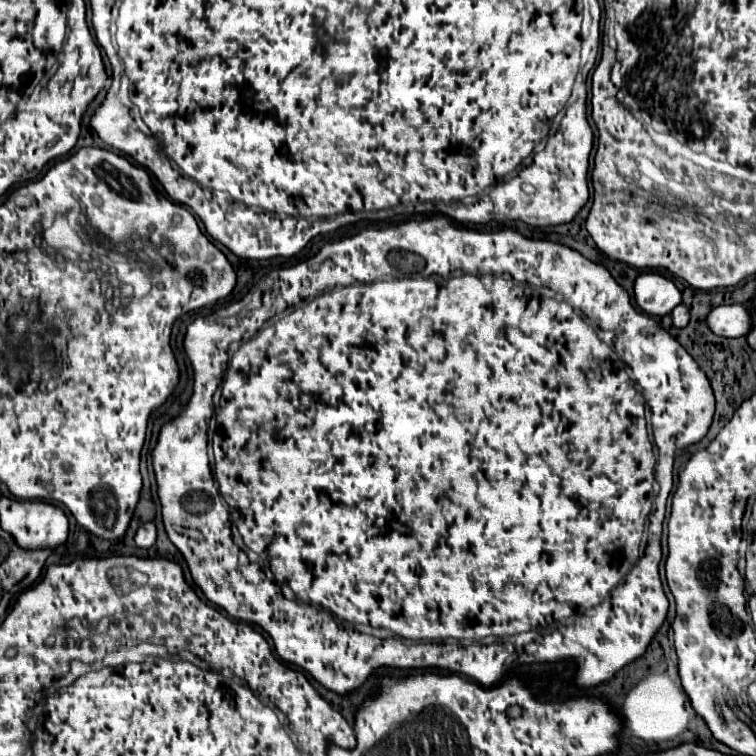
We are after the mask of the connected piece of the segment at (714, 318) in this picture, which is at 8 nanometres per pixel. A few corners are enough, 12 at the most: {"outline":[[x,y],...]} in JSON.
{"outline":[[718,306],[706,316],[708,328],[726,338],[746,336],[744,306]]}

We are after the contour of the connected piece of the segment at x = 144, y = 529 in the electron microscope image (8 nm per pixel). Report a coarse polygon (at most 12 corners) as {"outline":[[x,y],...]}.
{"outline":[[144,522],[136,532],[136,546],[150,548],[156,542],[154,522]]}

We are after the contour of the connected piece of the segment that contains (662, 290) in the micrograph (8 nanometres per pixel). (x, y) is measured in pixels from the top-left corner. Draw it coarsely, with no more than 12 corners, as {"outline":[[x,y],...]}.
{"outline":[[660,274],[634,282],[636,304],[666,316],[682,302],[680,290]]}

